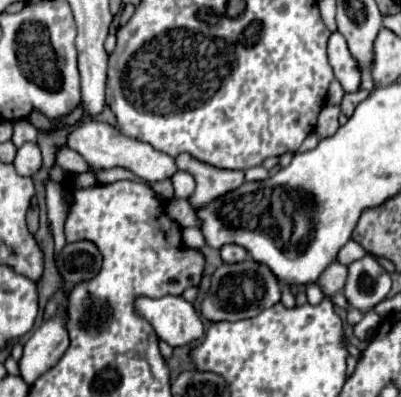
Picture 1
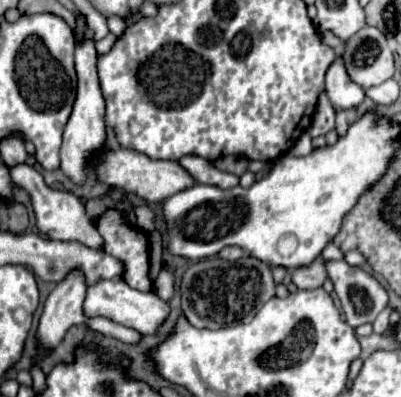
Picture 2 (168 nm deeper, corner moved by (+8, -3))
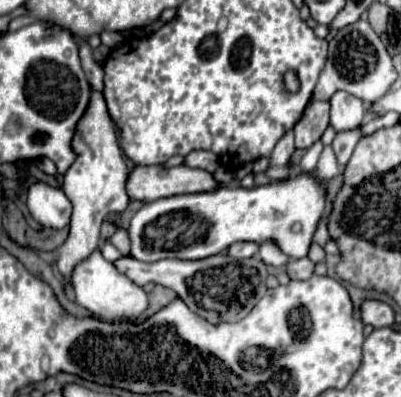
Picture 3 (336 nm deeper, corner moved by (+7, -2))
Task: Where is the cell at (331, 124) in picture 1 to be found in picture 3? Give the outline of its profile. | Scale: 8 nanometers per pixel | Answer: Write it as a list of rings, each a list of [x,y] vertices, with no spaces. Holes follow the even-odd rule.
[[[315,143],[315,145],[303,155],[303,159],[301,159],[301,169],[303,169],[303,173],[313,173],[313,171],[315,171],[321,151],[323,151],[323,143]]]

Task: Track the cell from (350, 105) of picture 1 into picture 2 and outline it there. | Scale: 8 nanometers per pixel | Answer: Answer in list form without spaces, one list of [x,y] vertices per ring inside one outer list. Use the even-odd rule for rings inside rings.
[[[348,108],[348,110],[338,110],[336,112],[336,130],[338,134],[346,134],[348,126],[358,118],[358,108]]]

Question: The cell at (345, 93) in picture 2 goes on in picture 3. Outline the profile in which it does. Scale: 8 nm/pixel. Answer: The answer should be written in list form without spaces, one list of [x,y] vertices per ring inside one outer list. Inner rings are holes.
[[[335,93],[331,97],[331,127],[339,131],[357,129],[365,115],[365,103],[357,101],[357,97],[349,97],[349,93]]]

